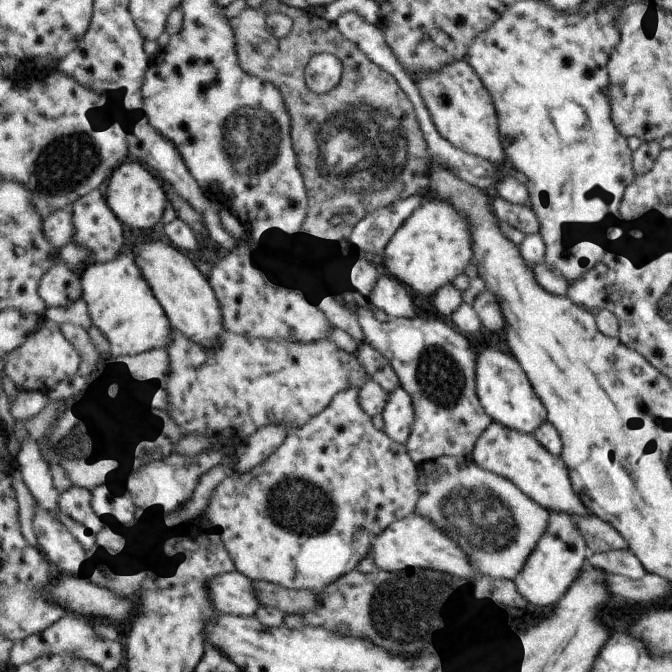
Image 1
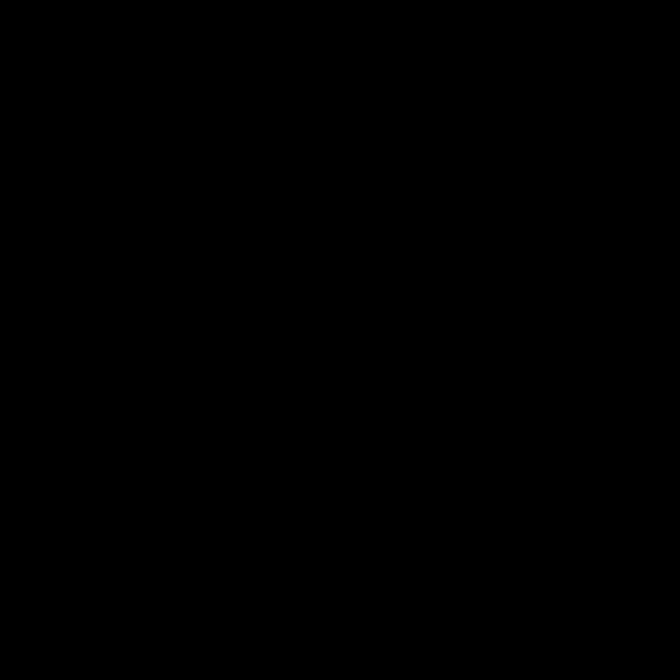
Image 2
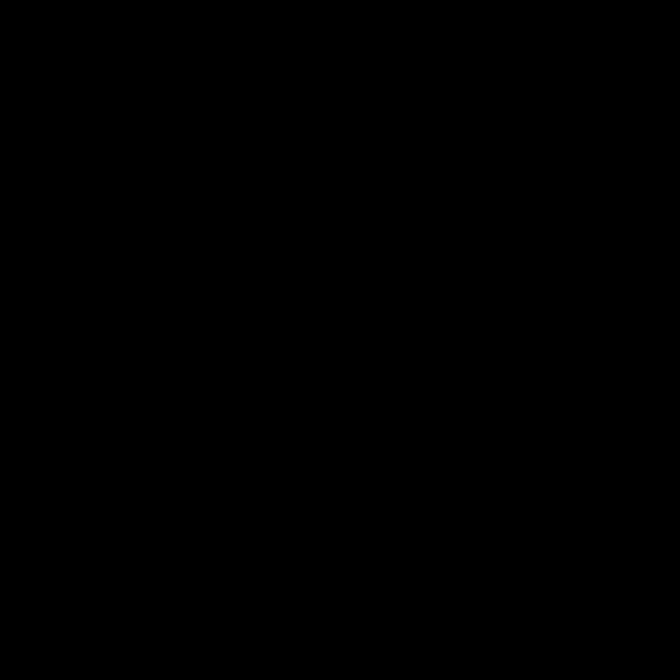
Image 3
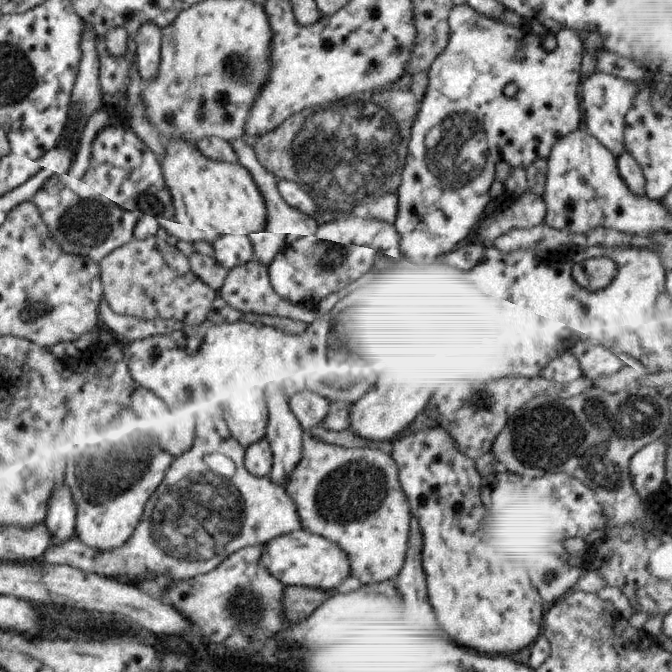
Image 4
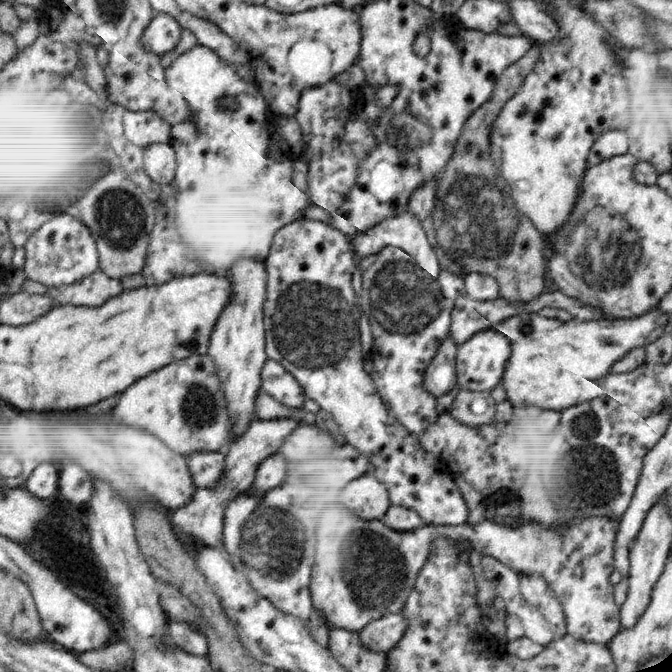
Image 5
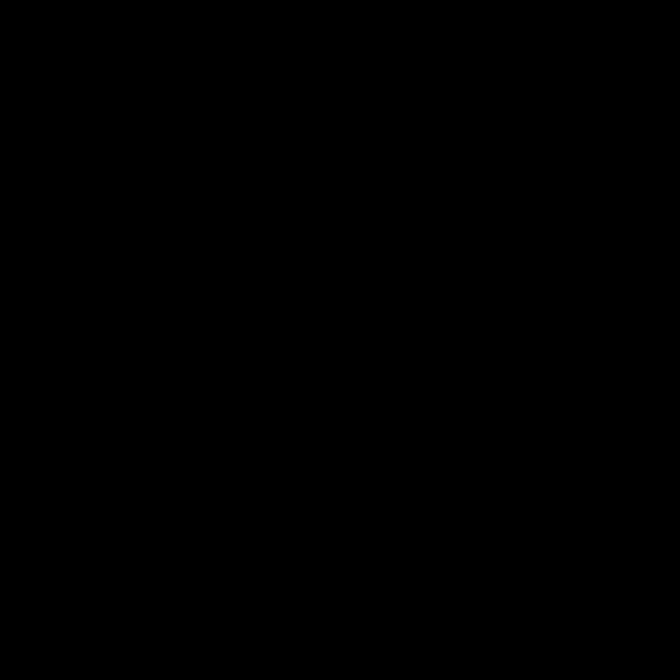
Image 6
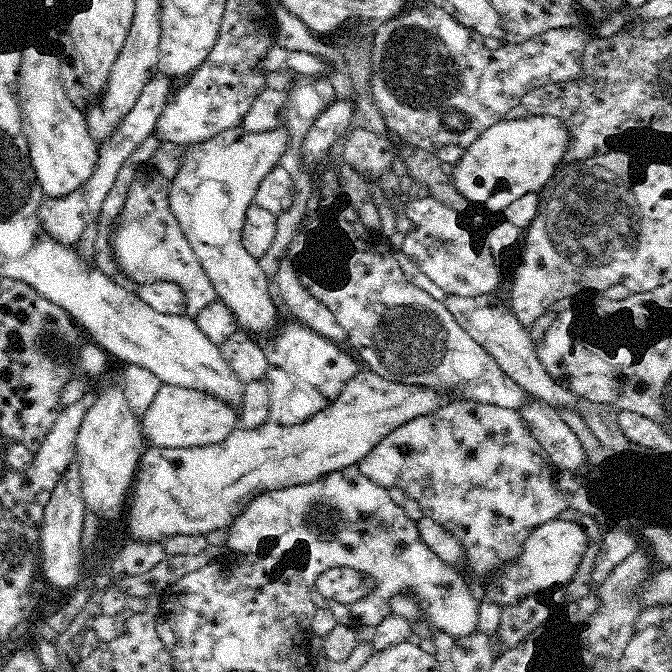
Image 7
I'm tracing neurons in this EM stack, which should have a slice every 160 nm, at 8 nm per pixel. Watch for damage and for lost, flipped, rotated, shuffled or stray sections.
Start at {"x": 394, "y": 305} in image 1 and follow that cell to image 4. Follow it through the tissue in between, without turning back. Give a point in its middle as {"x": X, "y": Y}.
{"x": 324, "y": 251}

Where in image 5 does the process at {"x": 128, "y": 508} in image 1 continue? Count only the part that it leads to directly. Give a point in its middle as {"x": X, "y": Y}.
{"x": 61, "y": 253}

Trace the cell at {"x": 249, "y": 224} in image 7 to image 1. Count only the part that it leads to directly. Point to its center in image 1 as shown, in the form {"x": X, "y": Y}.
{"x": 545, "y": 478}

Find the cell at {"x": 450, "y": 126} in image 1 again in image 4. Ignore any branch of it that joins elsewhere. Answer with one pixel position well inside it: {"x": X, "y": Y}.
{"x": 361, "y": 48}

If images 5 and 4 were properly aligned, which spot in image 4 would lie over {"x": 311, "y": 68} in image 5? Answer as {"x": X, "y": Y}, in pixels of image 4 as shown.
{"x": 571, "y": 188}

